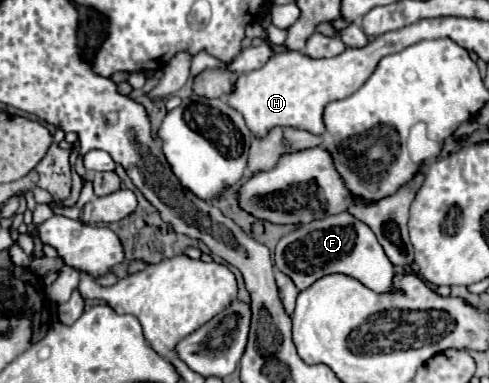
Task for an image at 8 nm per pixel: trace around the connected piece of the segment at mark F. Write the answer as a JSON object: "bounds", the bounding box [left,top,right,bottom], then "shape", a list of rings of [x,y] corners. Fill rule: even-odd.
{"bounds":[274,213,394,293],"shape":[[[350,213],[328,215],[324,219],[296,225],[288,235],[278,241],[274,249],[274,265],[294,281],[298,291],[310,287],[316,279],[324,275],[344,273],[358,279],[372,291],[384,293],[390,291],[394,275],[394,265],[384,255],[372,229]]]}

